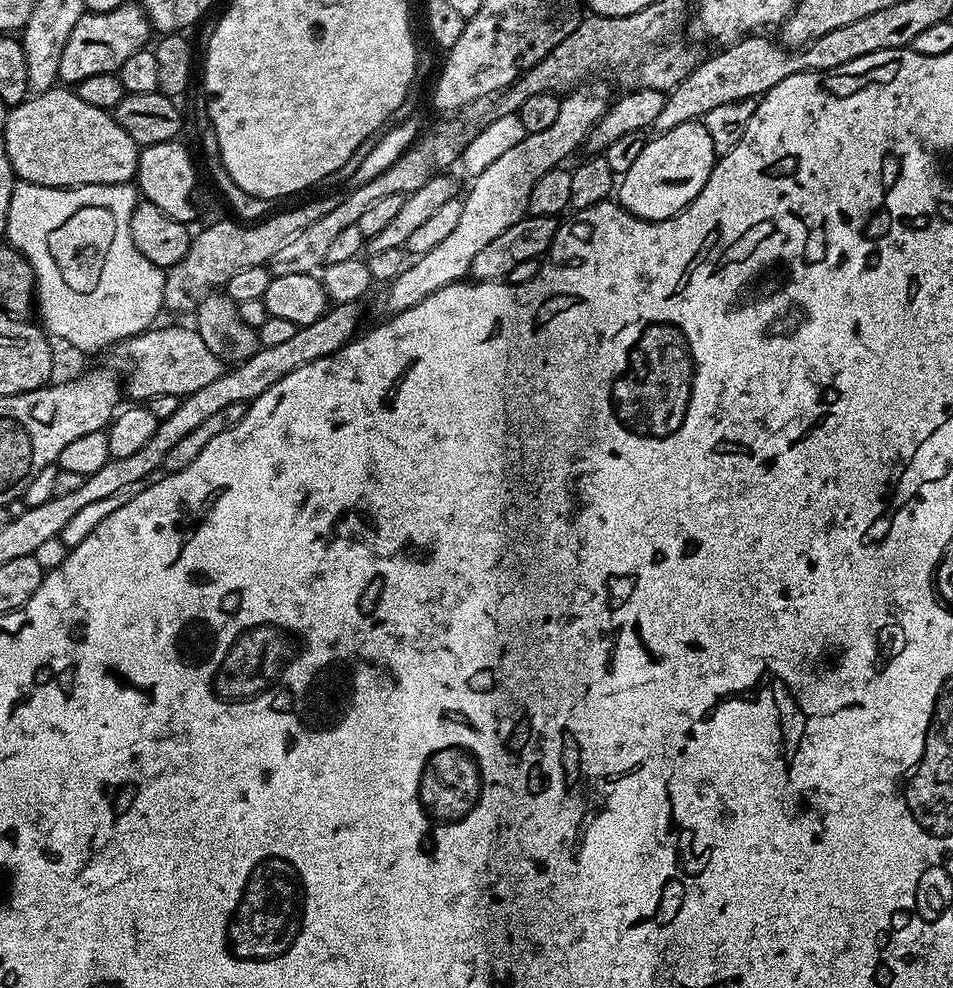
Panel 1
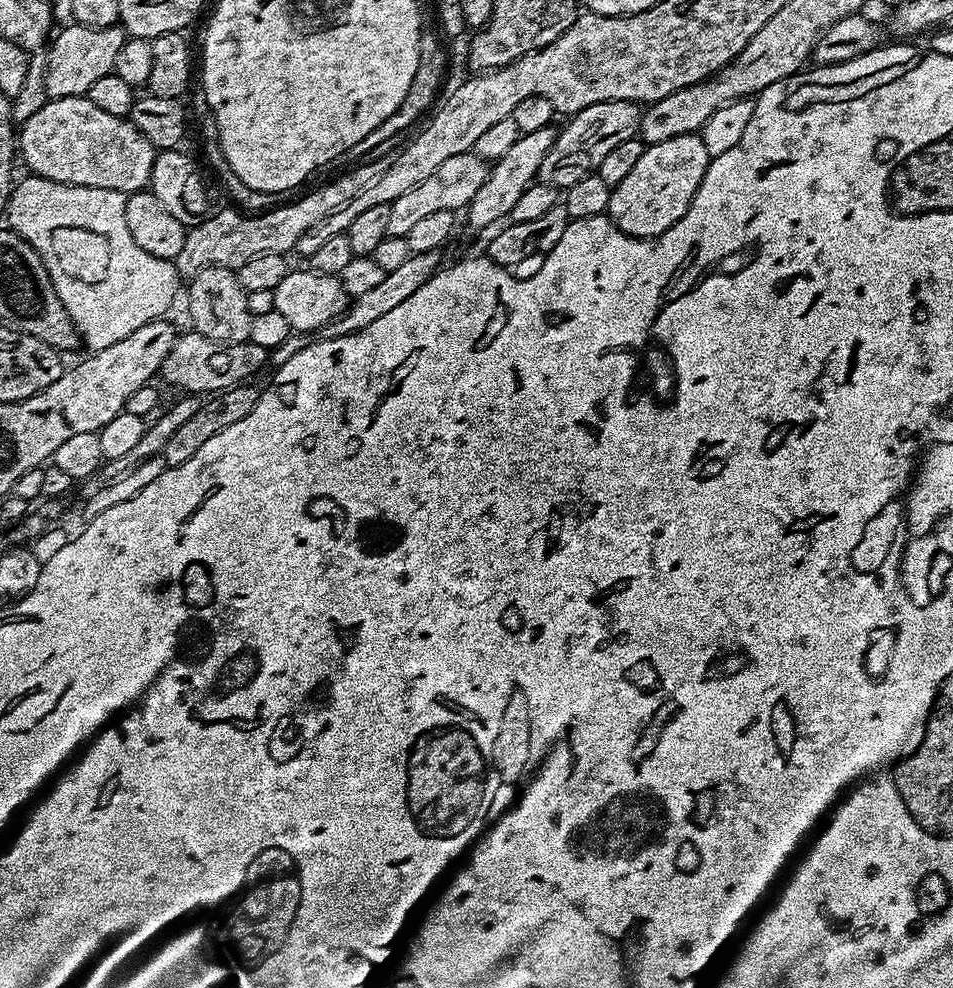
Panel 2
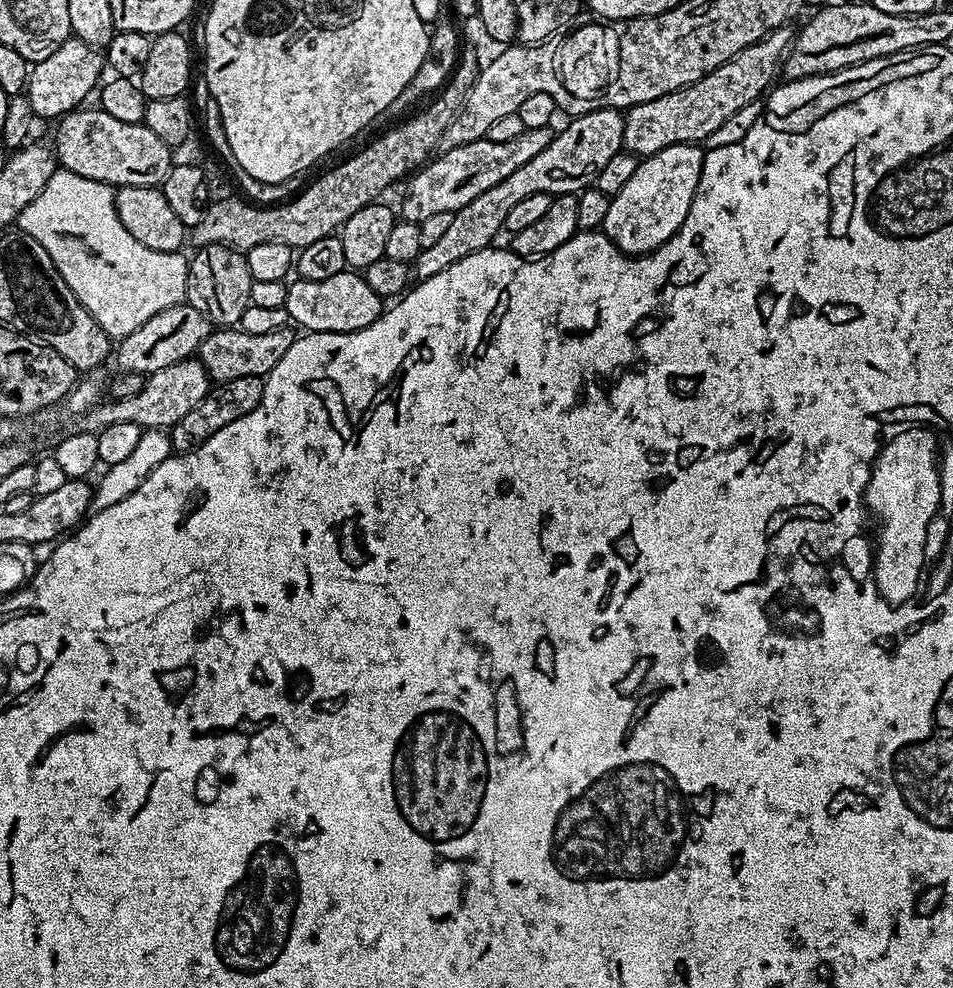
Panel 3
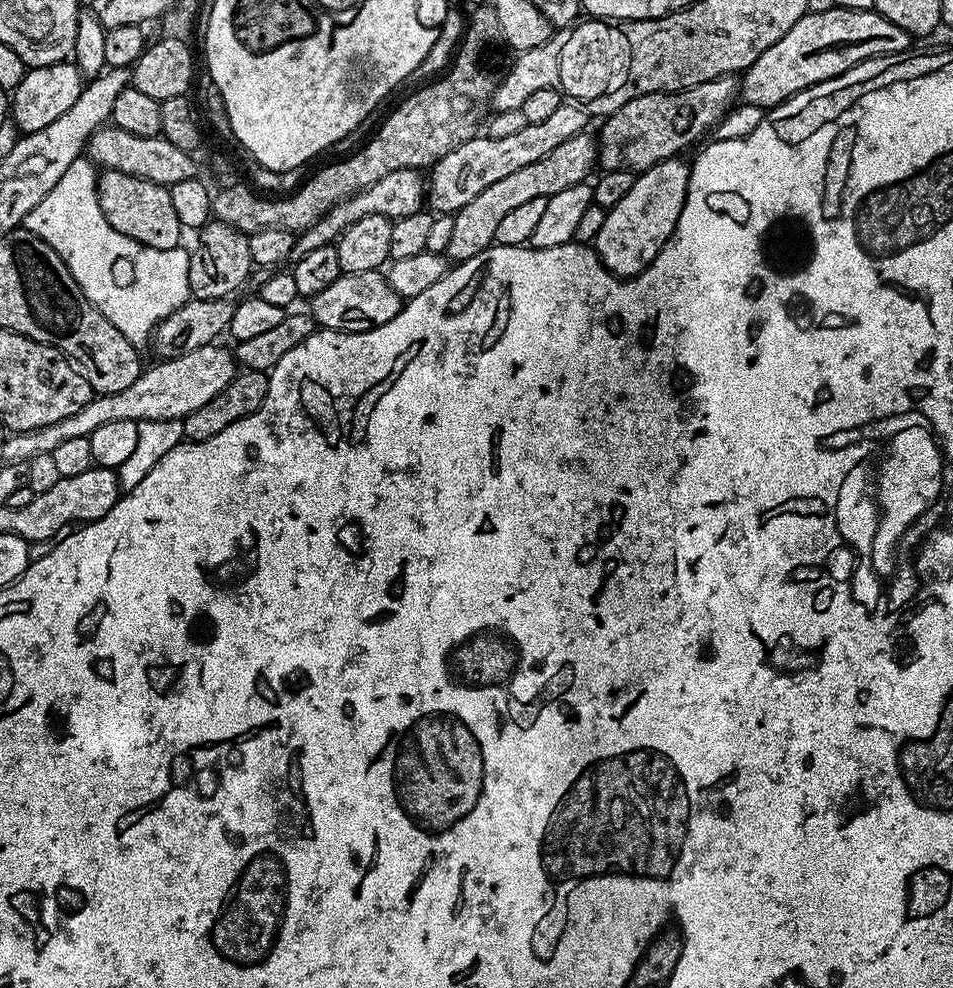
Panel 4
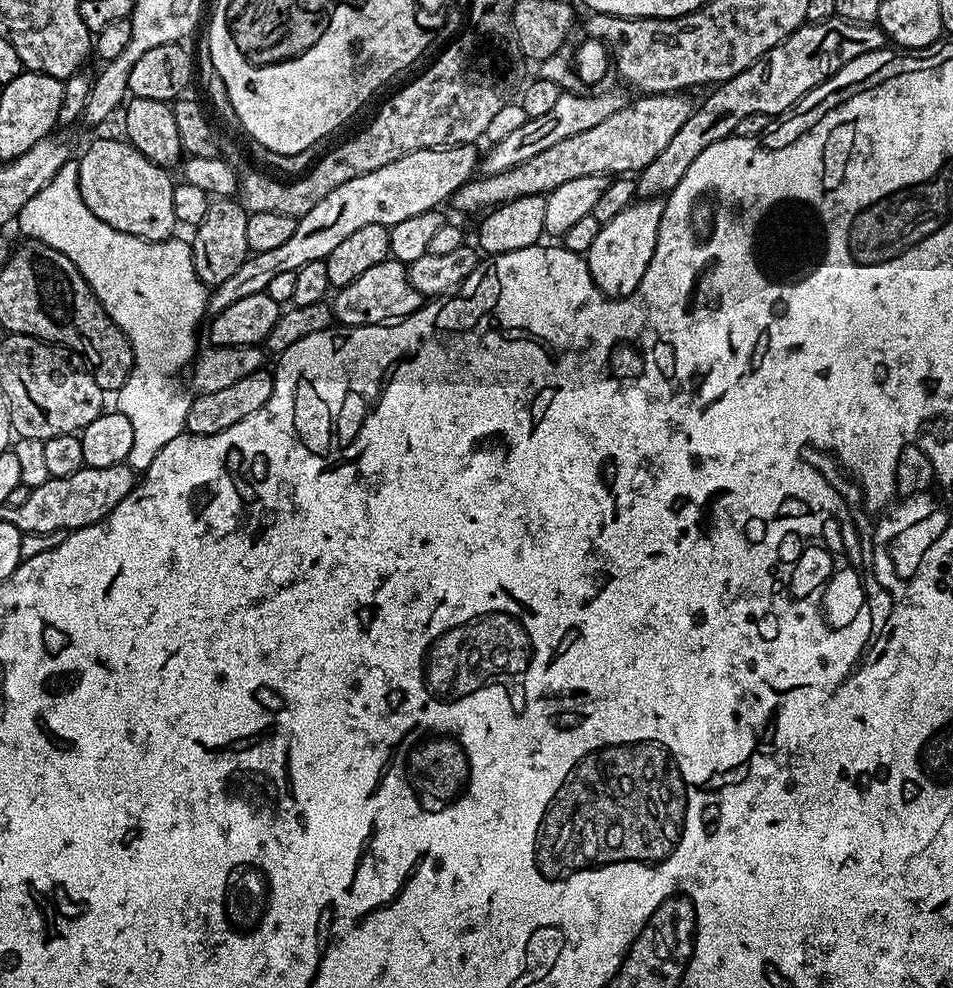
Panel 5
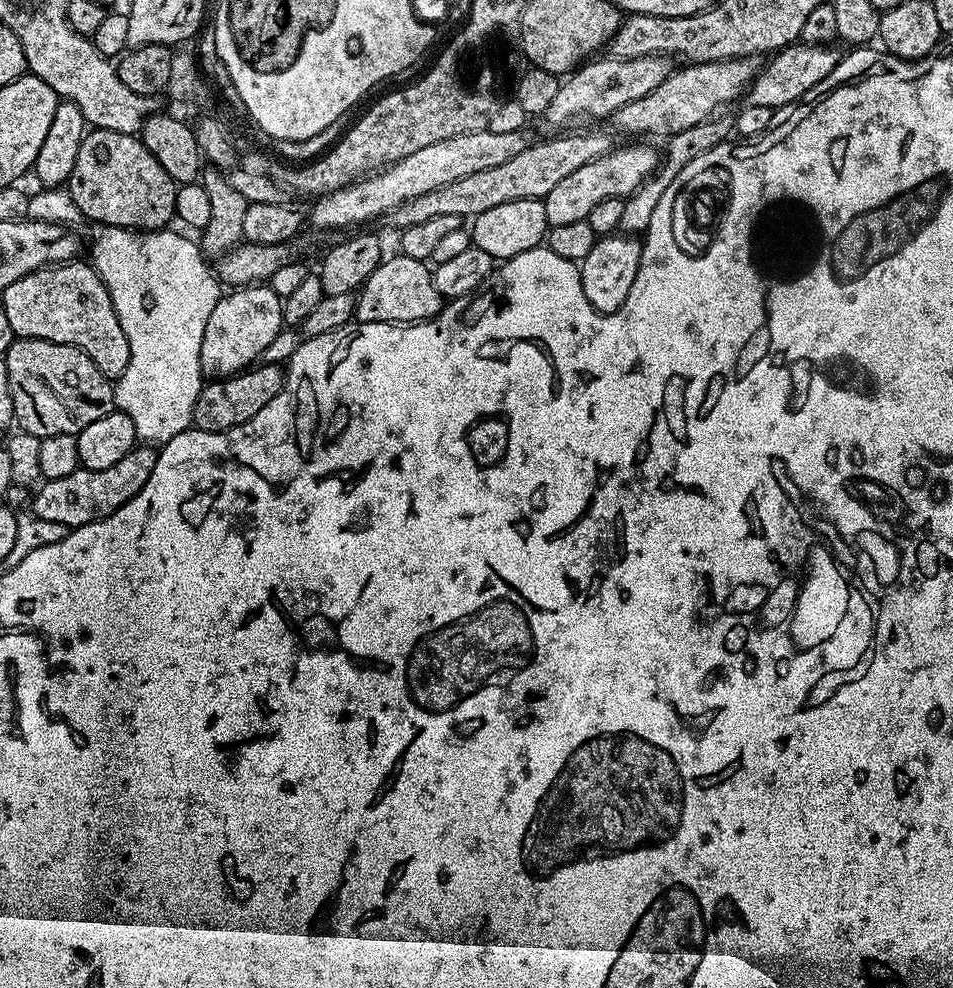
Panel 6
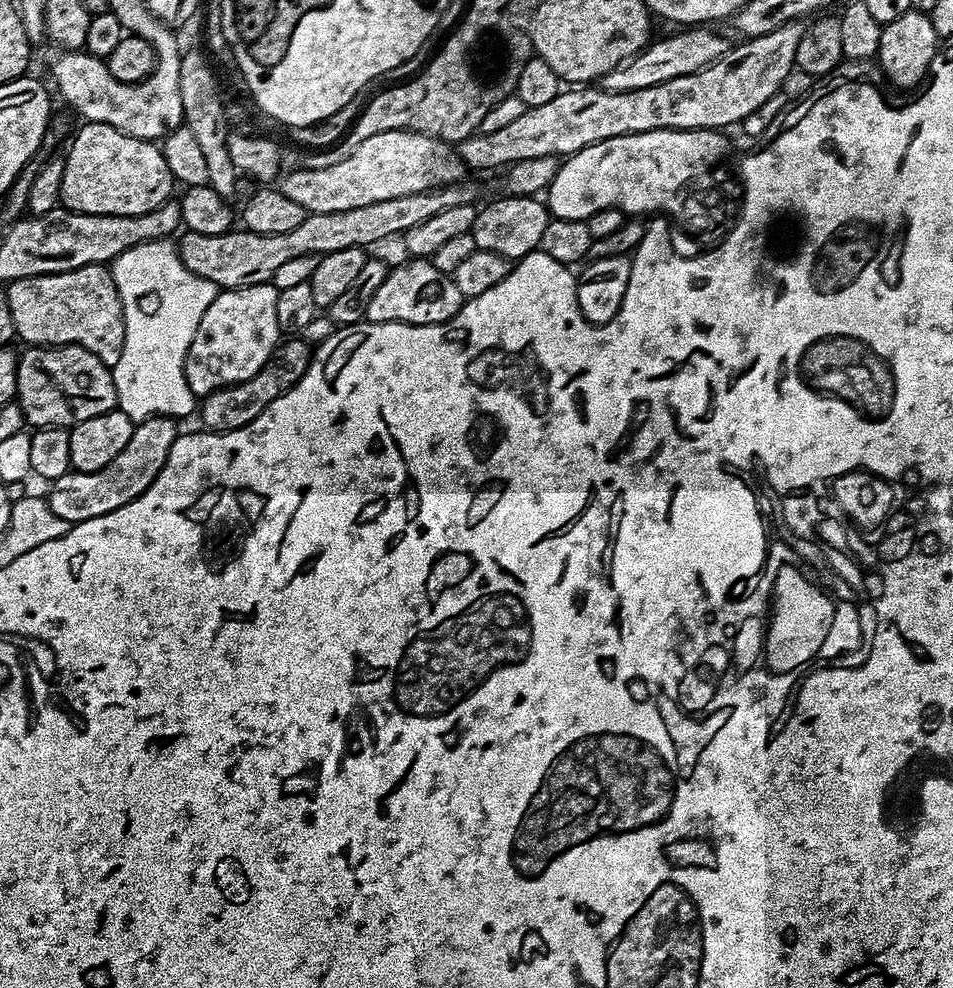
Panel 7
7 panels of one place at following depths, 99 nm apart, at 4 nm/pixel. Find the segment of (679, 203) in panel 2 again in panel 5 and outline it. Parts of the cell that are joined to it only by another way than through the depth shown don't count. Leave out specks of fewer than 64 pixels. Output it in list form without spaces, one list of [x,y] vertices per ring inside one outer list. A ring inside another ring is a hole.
[[[640,198],[626,206],[622,214],[610,218],[610,222],[600,226],[598,238],[594,238],[586,259],[592,280],[604,296],[619,298],[638,290],[638,282],[642,282],[642,274],[646,274],[646,266],[650,266],[650,258],[654,258],[663,209],[663,199]]]

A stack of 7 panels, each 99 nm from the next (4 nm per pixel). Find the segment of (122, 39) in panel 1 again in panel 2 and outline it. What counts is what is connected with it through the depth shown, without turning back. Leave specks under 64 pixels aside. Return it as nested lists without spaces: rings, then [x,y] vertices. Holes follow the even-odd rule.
[[[68,26],[48,45],[41,57],[42,72],[38,74],[40,93],[45,105],[63,104],[65,100],[91,97],[94,86],[112,72],[117,37],[103,32]]]

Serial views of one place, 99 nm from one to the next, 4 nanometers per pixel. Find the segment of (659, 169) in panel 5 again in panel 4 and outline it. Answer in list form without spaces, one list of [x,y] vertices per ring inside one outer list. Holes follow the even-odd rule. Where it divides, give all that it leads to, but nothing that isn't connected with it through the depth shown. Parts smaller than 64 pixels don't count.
[[[831,8],[821,12],[805,12],[770,50],[766,50],[742,73],[738,80],[738,96],[743,103],[762,109],[777,108],[794,94],[815,84],[841,76],[854,65],[874,56],[907,53],[910,37],[902,26],[894,26],[882,14],[870,8]]]

